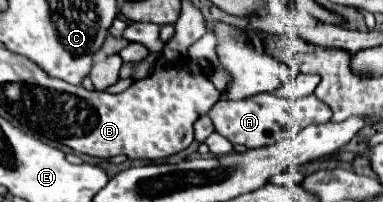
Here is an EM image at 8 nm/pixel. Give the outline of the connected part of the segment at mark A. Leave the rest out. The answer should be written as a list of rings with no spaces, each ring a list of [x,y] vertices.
[[[256,94],[246,100],[238,100],[238,102],[218,100],[218,104],[208,112],[208,116],[214,122],[216,132],[222,134],[228,142],[242,144],[246,148],[262,148],[262,146],[276,144],[284,138],[292,138],[310,124],[330,122],[332,110],[316,96],[288,100],[288,98],[282,98],[276,94]]]

